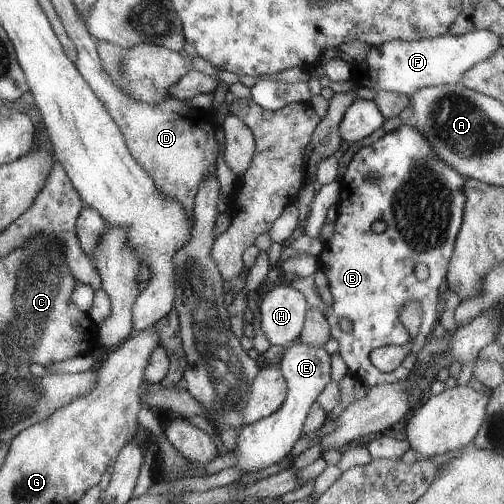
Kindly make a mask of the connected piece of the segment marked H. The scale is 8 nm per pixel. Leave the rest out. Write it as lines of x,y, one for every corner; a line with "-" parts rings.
276,284
260,301
261,327
271,345
297,341
309,305
304,294
286,284

